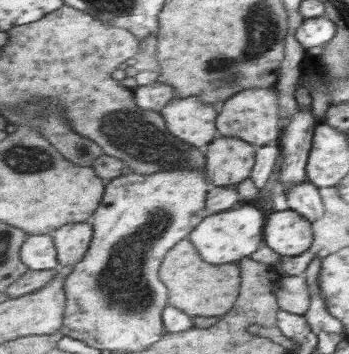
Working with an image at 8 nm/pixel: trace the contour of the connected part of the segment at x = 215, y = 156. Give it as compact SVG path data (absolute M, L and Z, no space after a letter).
M218 137L205 148L206 177L212 187L236 186L251 177L258 147L237 137Z

